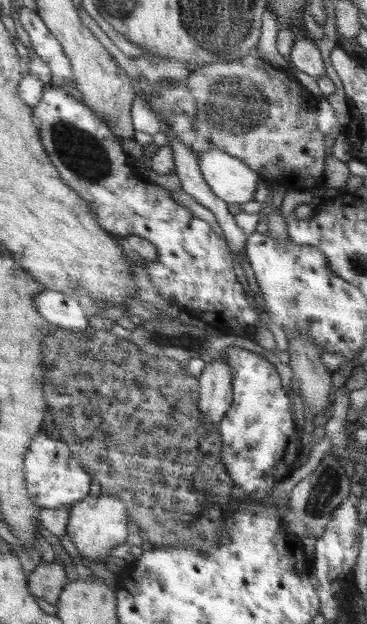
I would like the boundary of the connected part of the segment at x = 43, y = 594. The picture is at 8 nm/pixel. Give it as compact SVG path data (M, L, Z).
M57 556L51 563L41 562L36 566L30 575L30 588L35 596L57 606L67 581L65 566Z

